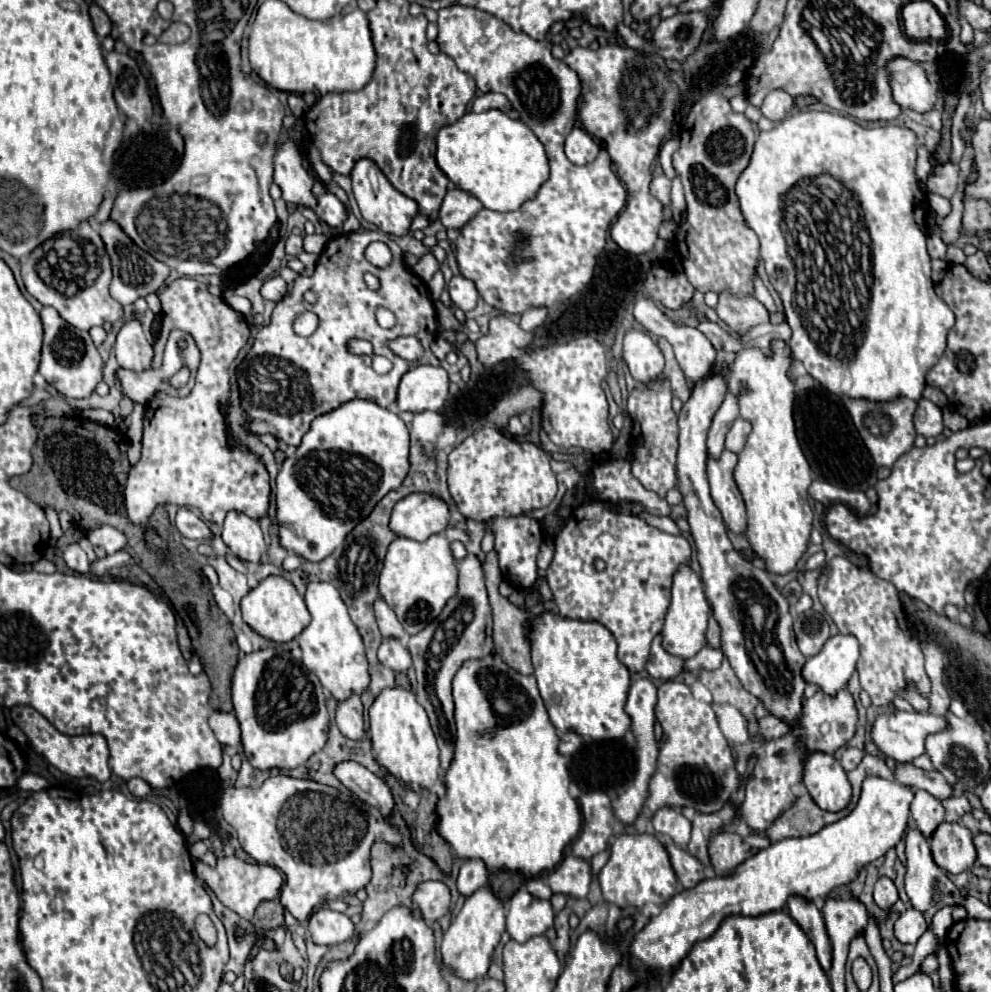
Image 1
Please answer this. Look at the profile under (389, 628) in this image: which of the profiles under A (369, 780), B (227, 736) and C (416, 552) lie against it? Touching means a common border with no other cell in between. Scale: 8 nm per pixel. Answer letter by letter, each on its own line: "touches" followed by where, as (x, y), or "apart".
A: apart
B: apart
C: touches (395, 614)

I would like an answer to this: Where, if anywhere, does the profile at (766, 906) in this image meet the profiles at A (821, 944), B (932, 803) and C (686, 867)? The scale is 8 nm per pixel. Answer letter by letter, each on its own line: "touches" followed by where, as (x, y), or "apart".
A: touches (800, 897)
B: touches (909, 805)
C: touches (693, 886)

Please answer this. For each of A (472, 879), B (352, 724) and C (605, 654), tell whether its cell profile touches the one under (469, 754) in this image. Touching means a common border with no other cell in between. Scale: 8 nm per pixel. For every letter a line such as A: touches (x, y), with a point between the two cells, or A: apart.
A: touches (481, 859)
B: apart
C: touches (544, 704)

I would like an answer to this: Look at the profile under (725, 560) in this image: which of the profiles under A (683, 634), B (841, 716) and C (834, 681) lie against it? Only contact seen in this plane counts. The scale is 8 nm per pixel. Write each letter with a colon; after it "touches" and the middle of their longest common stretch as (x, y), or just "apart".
A: touches (705, 594)
B: touches (799, 714)
C: touches (801, 672)

